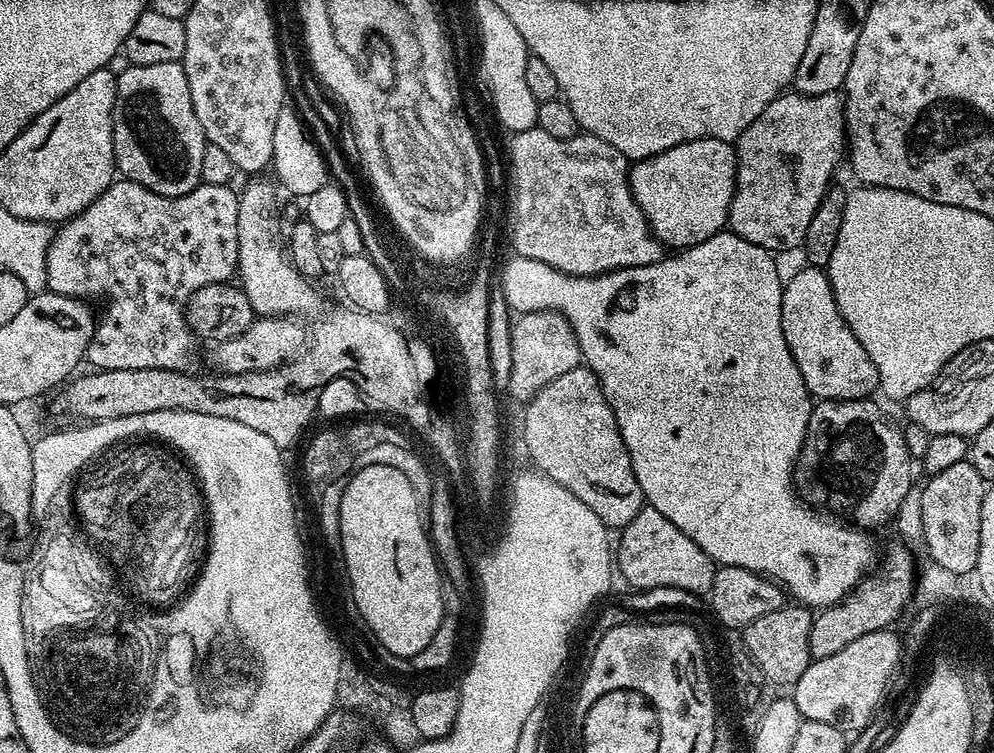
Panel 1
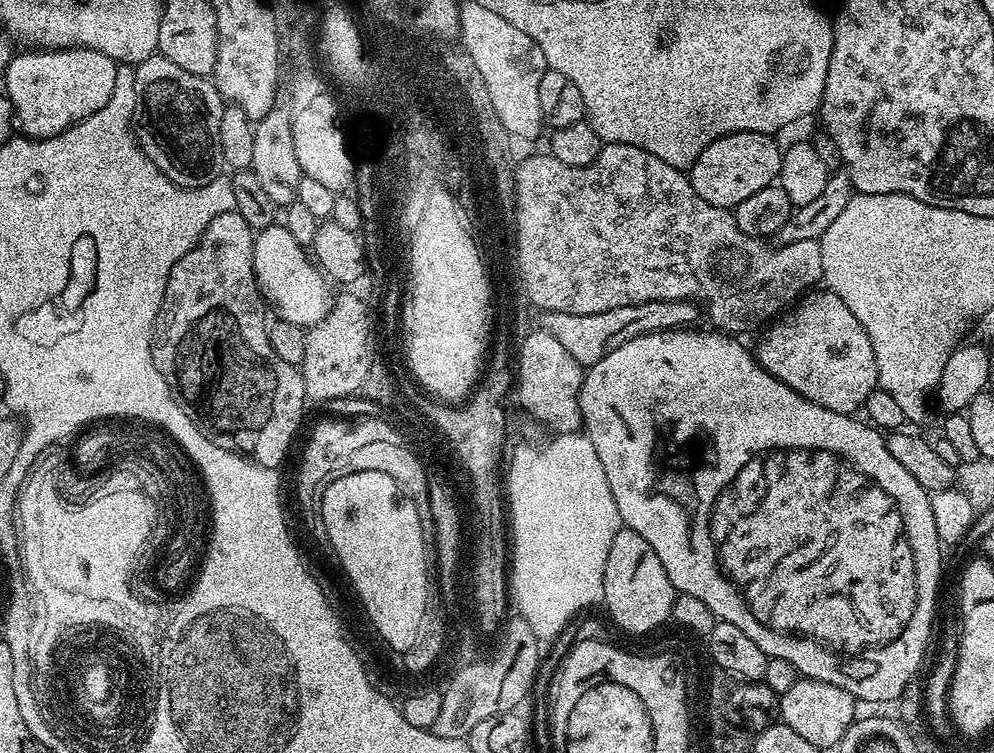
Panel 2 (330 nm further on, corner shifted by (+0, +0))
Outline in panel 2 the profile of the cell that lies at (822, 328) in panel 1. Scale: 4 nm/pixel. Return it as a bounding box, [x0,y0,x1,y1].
[754,291,878,416]

